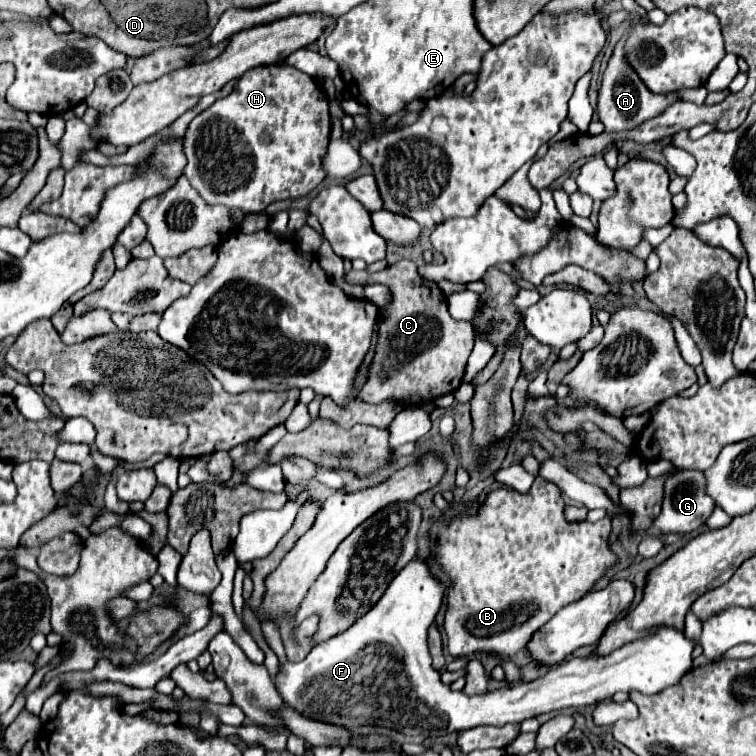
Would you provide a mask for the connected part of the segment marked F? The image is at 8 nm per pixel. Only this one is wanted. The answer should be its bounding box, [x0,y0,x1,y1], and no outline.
[274,562,694,738]

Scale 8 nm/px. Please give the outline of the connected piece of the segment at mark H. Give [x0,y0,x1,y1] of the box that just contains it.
[184,62,332,212]

